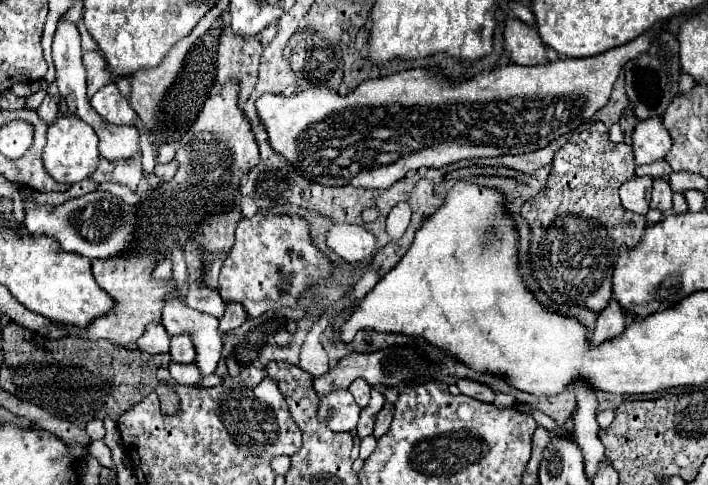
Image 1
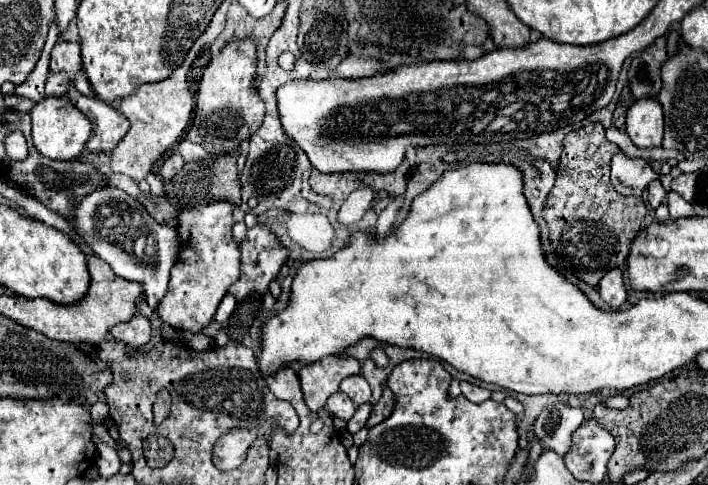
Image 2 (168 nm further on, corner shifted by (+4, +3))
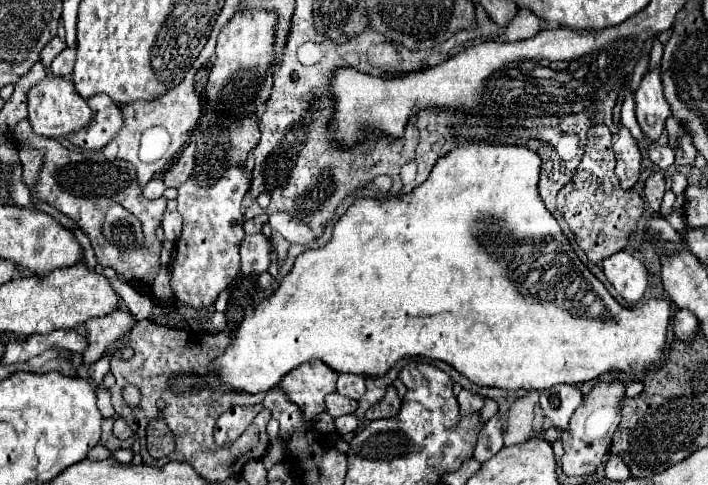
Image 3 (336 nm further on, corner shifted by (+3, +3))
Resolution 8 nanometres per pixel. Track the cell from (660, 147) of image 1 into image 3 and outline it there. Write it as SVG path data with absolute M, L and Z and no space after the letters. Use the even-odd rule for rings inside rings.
M659 69L643 75L643 81L635 91L635 115L643 135L649 139L649 143L655 143L665 131L665 121L671 115L669 103L663 97Z

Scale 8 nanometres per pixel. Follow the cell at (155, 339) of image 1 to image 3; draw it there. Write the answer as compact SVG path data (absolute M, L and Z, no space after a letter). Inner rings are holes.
M117 309L117 311L113 311L113 313L109 313L109 315L105 315L105 317L93 317L93 319L89 319L87 323L85 323L85 327L87 327L87 341L89 341L89 347L87 347L87 351L83 353L83 361L85 363L95 363L95 361L99 361L101 357L103 357L103 353L105 353L105 349L113 343L113 341L117 341L117 339L121 339L125 333L129 333L133 327L135 327L135 317L131 315L131 313L127 313L127 311L121 311L121 309Z

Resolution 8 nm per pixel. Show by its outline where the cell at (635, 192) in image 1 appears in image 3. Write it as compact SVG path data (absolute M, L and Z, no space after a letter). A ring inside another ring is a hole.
M621 127L617 133L613 153L617 159L615 173L619 177L621 187L633 189L633 185L639 181L639 173L641 173L641 151L637 147L637 141L631 137L631 133L625 127Z

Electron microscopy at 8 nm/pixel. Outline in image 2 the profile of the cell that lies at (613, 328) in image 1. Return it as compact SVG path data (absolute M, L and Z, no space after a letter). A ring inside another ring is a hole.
M618 267L606 271L606 275L600 279L598 287L600 287L602 299L604 299L612 309L618 309L620 305L626 303L628 293L626 293L626 285L624 285L622 271L620 271Z

